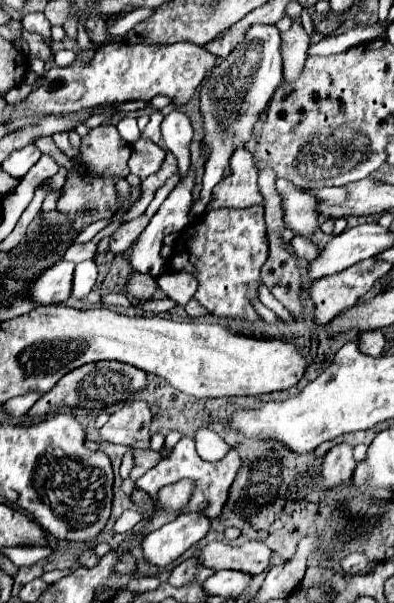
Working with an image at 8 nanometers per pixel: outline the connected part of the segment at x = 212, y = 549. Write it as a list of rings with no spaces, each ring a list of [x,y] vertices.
[[[209,542],[197,556],[197,562],[213,570],[239,570],[251,576],[261,574],[269,566],[271,550],[263,542],[243,542],[231,546],[227,542]]]

